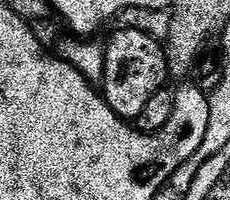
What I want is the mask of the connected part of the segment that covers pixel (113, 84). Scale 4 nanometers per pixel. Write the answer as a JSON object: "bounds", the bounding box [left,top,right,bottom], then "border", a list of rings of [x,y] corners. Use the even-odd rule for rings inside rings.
{"bounds":[102,27,168,122],"border":[[[121,27],[120,32],[113,34],[106,40],[104,49],[104,78],[102,81],[102,95],[104,100],[122,117],[123,120],[134,122],[138,113],[146,106],[146,101],[160,88],[165,87],[168,75],[168,57],[166,48],[161,41],[150,38],[148,34],[142,34],[142,30],[130,30]]]}

